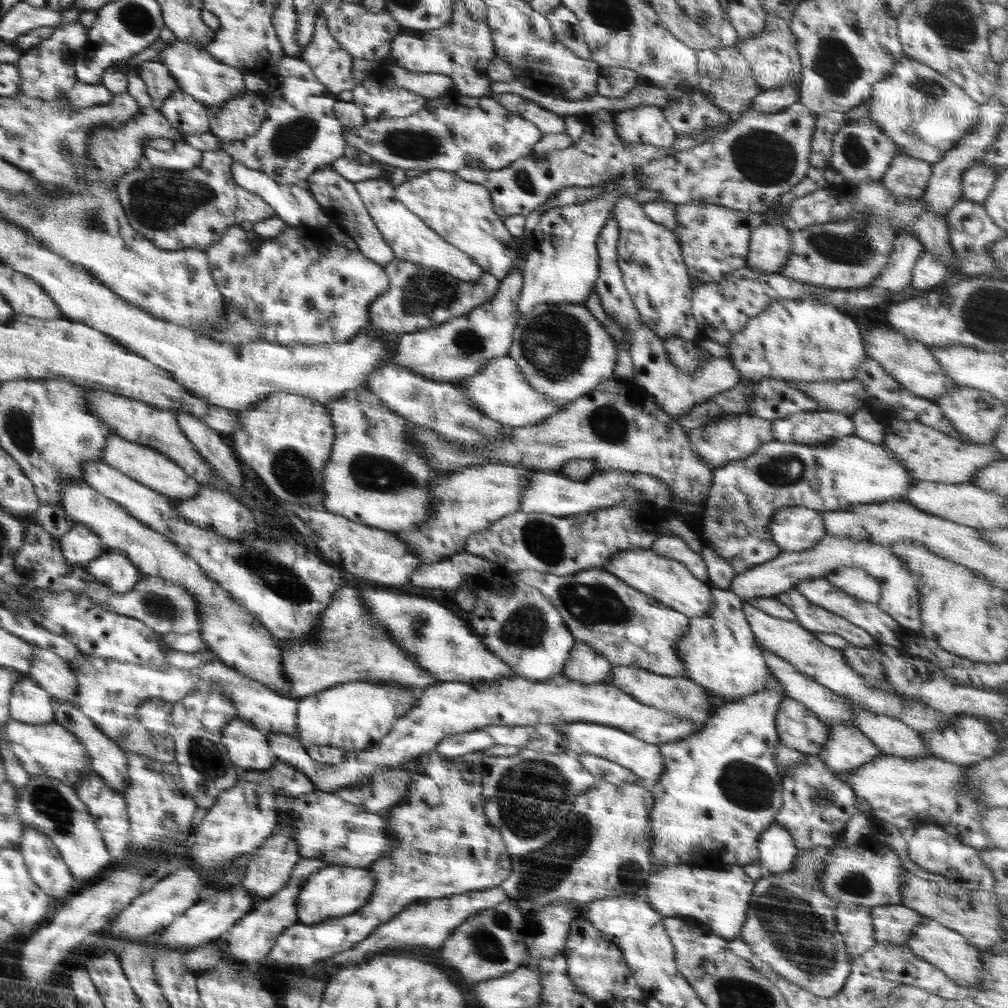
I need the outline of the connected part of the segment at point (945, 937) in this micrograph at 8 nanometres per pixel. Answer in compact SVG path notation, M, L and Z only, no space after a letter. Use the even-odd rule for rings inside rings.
M926 917L924 922L916 926L912 932L912 938L905 943L921 959L936 965L947 974L960 987L976 988L976 984L982 984L982 952L975 947L965 936L955 930Z

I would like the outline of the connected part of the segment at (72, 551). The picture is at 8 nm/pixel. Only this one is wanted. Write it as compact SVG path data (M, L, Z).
M73 524L70 531L59 539L61 550L70 563L80 562L81 566L93 562L106 550L101 536L82 524Z

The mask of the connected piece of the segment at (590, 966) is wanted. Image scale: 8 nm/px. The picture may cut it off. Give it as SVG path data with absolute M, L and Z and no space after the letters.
M582 914L570 924L570 932L564 947L568 975L574 981L574 985L583 994L591 997L591 1000L600 1005L601 1002L616 1002L626 998L643 1002L642 987L634 978L634 973L624 962L624 955L614 944L610 937L602 934Z

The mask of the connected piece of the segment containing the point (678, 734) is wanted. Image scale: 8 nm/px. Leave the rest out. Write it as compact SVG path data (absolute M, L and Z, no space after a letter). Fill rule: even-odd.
M514 673L511 678L502 678L496 680L496 683L442 681L418 688L415 694L419 698L417 706L404 717L397 718L393 728L377 746L360 752L350 751L345 760L336 765L314 762L299 740L286 734L270 734L267 741L277 759L309 776L315 789L335 792L340 788L367 784L373 778L374 771L394 769L402 762L409 762L426 752L434 752L446 735L473 732L486 726L534 726L583 721L609 725L658 746L679 742L704 730L701 724L695 724L686 717L642 704L606 681L587 685L566 677L564 673L543 681L528 680Z

